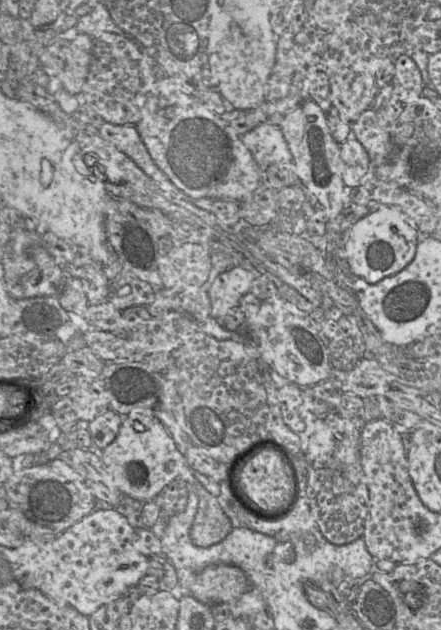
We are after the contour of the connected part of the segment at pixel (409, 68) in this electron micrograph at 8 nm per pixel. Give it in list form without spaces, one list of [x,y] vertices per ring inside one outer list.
[[[407,54],[396,59],[393,80],[390,83],[394,85],[397,97],[407,103],[421,97],[425,87],[418,66]]]

